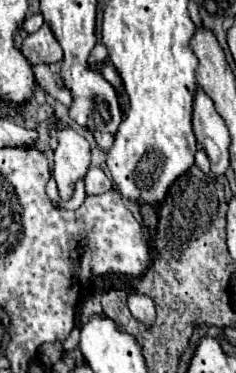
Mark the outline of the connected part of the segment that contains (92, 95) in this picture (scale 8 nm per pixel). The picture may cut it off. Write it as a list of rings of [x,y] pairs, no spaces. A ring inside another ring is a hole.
[[[88,54],[74,56],[74,58],[66,60],[62,70],[60,70],[62,84],[72,94],[72,106],[68,108],[68,114],[76,124],[80,124],[86,130],[108,132],[108,134],[114,136],[118,132],[120,122],[122,122],[122,112],[120,112],[120,106],[118,106],[118,98],[116,98],[114,88],[102,78],[102,74],[98,70],[90,68],[88,58],[90,58]]]

